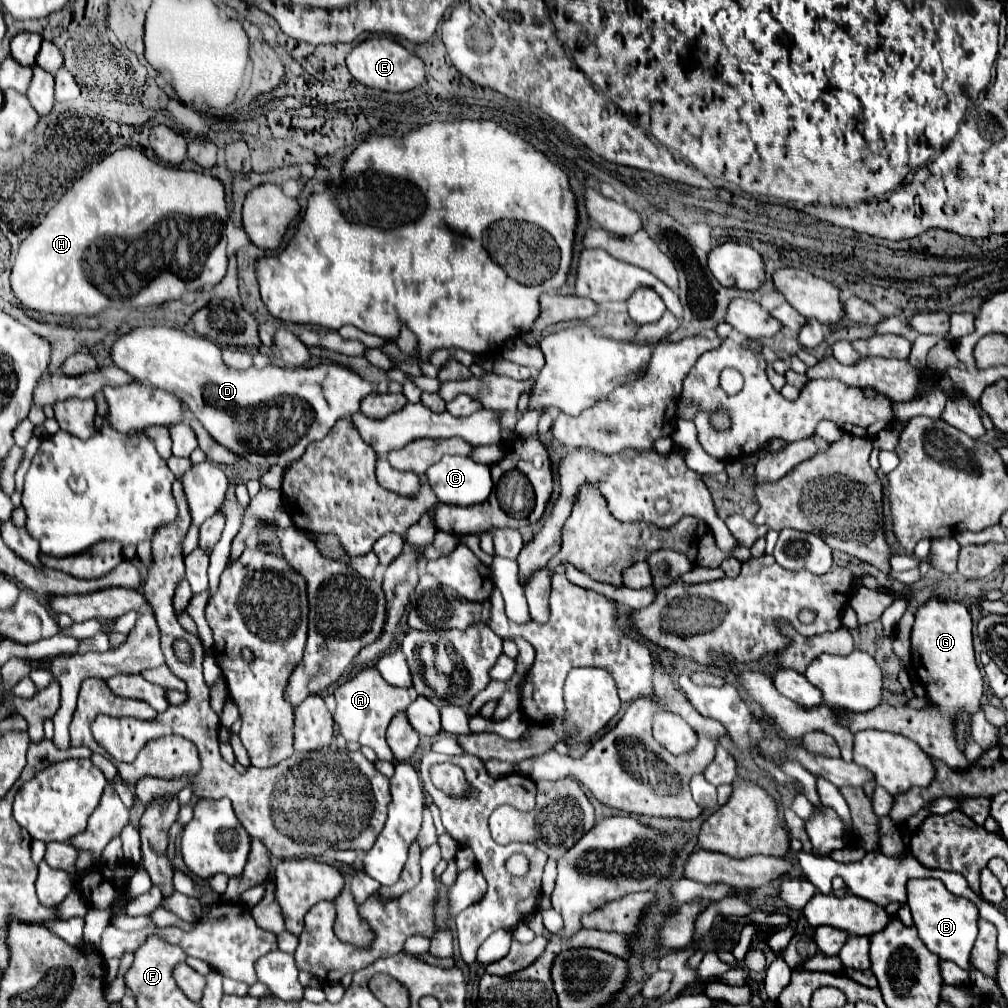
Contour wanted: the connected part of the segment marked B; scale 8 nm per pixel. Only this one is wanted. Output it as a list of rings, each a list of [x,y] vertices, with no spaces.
[[[921,878],[907,882],[907,904],[913,914],[919,938],[935,952],[941,960],[951,960],[963,970],[969,970],[969,954],[977,938],[977,908],[967,898],[953,896],[945,884],[937,878]]]

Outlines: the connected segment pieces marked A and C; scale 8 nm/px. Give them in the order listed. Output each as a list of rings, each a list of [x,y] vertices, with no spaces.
[[[375,666],[363,668],[361,672],[353,674],[341,688],[337,688],[337,692],[335,692],[337,710],[333,714],[333,720],[339,726],[339,732],[347,740],[373,748],[379,760],[393,762],[395,758],[393,758],[391,748],[385,742],[385,730],[387,730],[391,718],[395,716],[395,712],[405,710],[415,698],[417,698],[415,688],[399,688],[399,686],[389,684]]]
[[[443,456],[425,476],[441,504],[479,504],[487,500],[493,490],[489,466],[477,464],[467,456]]]

